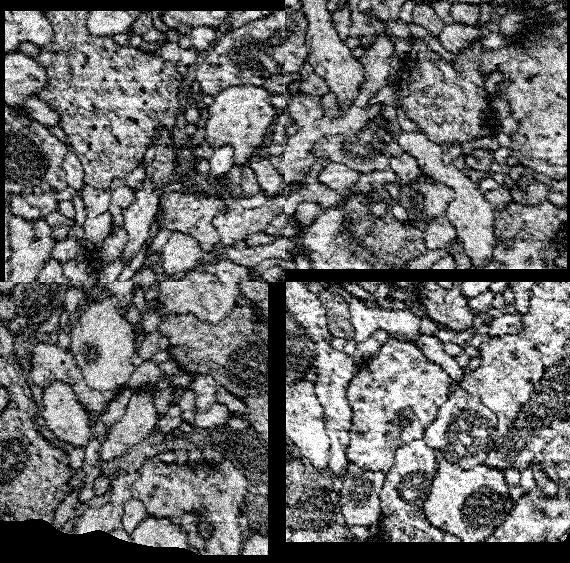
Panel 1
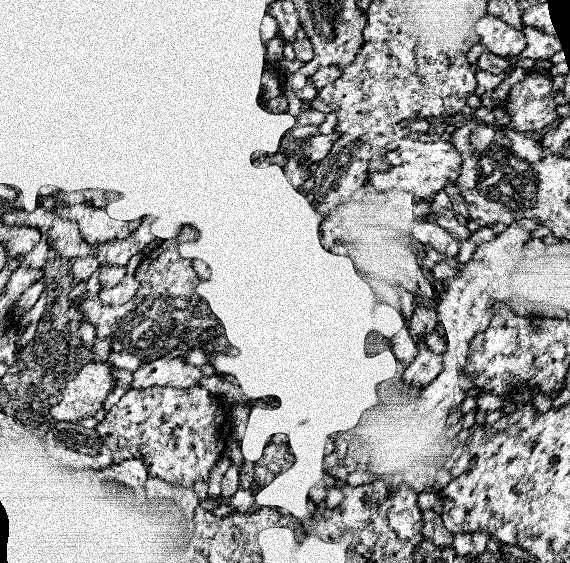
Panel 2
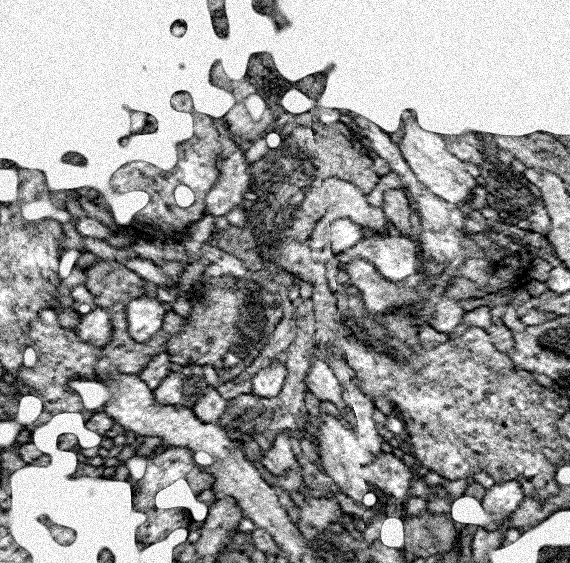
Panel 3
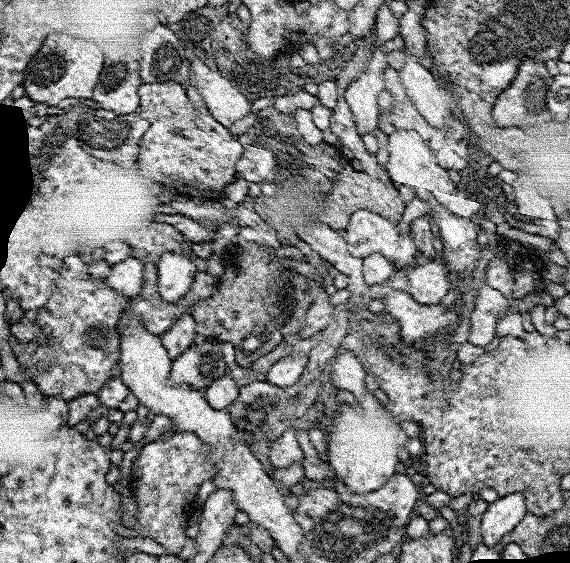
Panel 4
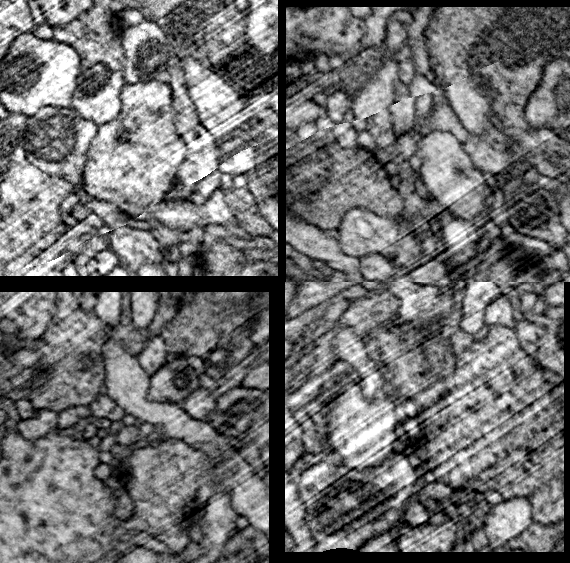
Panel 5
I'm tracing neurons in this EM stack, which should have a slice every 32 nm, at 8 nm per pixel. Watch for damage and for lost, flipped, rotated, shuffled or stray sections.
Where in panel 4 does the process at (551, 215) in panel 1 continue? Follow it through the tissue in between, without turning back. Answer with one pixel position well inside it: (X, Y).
(78, 341)

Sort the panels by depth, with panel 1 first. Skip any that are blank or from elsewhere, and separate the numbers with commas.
1, 5, 4, 3, 2

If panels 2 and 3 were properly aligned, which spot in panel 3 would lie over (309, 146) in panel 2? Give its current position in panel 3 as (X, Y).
(407, 314)

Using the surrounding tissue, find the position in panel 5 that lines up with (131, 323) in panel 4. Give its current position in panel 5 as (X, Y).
(113, 348)

